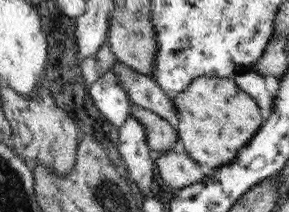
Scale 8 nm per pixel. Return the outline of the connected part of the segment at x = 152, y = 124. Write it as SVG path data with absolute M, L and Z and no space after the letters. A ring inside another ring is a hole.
M133 104L130 115L137 118L145 128L146 141L150 151L153 152L153 158L180 148L177 128L167 120Z

